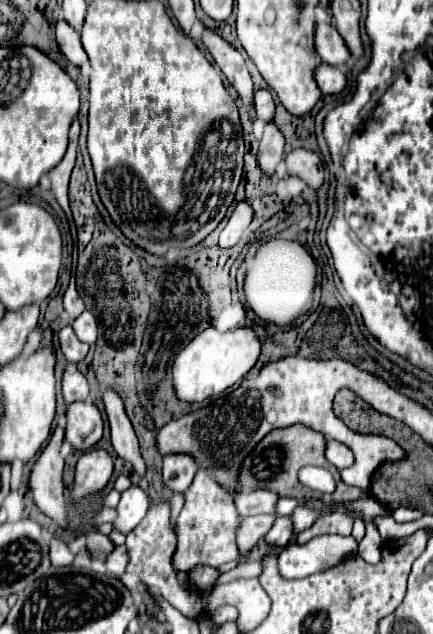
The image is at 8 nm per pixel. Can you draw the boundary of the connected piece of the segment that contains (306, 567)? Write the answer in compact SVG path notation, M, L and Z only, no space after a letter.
M318 535L304 545L286 545L278 555L282 577L302 579L326 569L336 567L340 561L358 553L354 537Z

